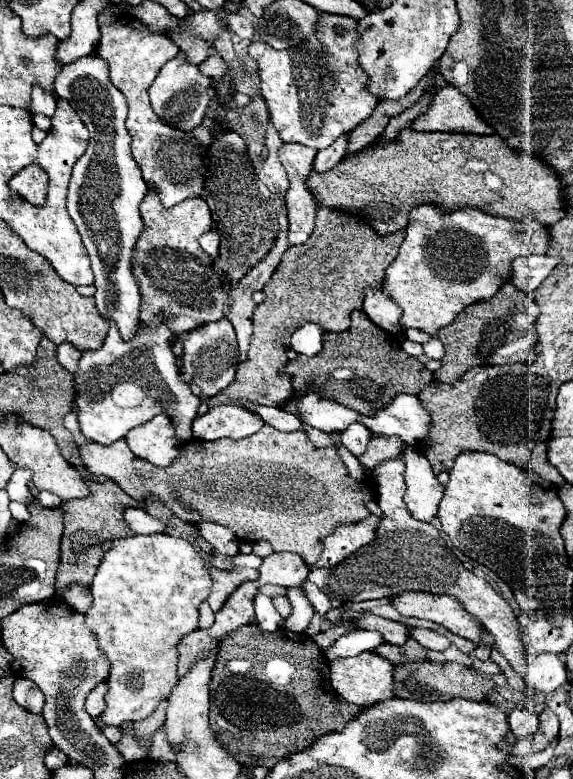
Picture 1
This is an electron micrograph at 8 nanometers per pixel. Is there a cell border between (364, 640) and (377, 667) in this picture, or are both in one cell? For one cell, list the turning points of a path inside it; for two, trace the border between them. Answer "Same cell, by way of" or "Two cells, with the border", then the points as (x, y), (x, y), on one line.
Two cells, with the border (329, 663), (336, 661), (338, 658), (349, 658), (364, 653), (365, 651), (372, 651)

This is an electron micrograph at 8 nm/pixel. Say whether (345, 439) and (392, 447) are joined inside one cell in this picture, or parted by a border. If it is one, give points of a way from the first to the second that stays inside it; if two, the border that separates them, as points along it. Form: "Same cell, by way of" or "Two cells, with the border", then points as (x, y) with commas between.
Two cells, with the border (359, 458), (362, 454), (364, 454), (364, 452), (366, 452), (367, 445), (369, 444), (371, 437)

